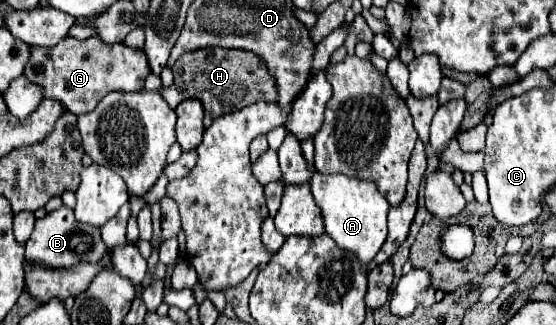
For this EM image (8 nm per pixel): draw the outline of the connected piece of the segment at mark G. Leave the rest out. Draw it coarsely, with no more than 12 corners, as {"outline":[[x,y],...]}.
{"outline":[[100,37],[32,47],[24,75],[74,115],[140,91],[142,49]]}

